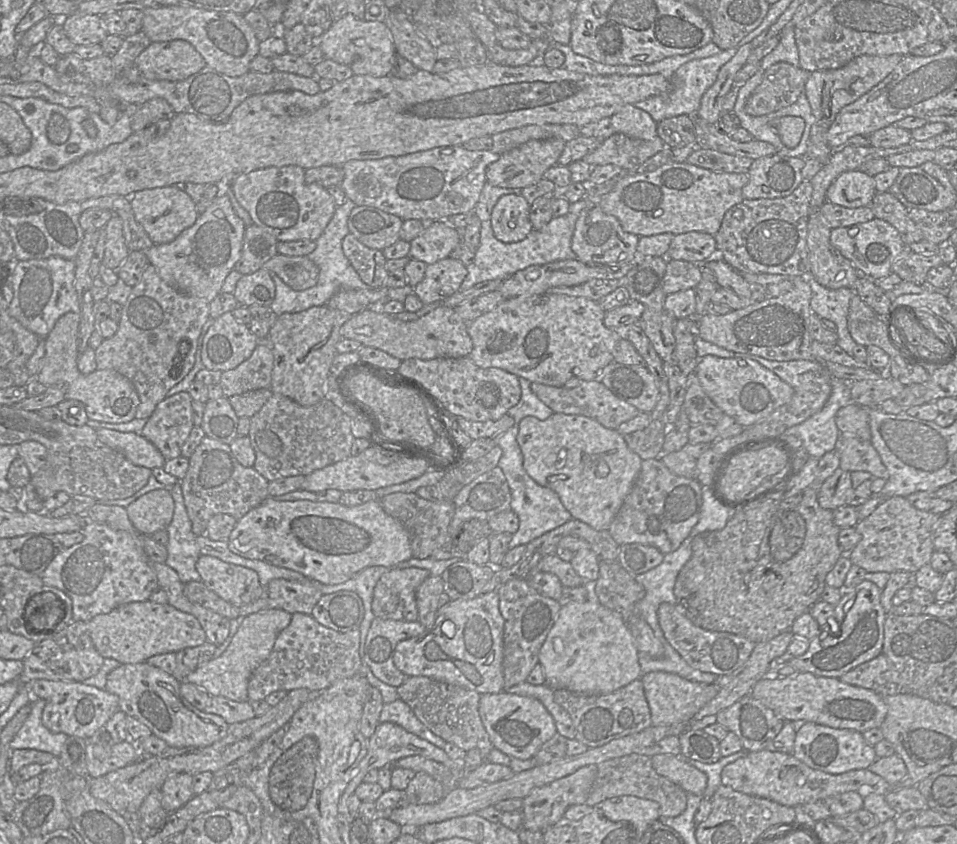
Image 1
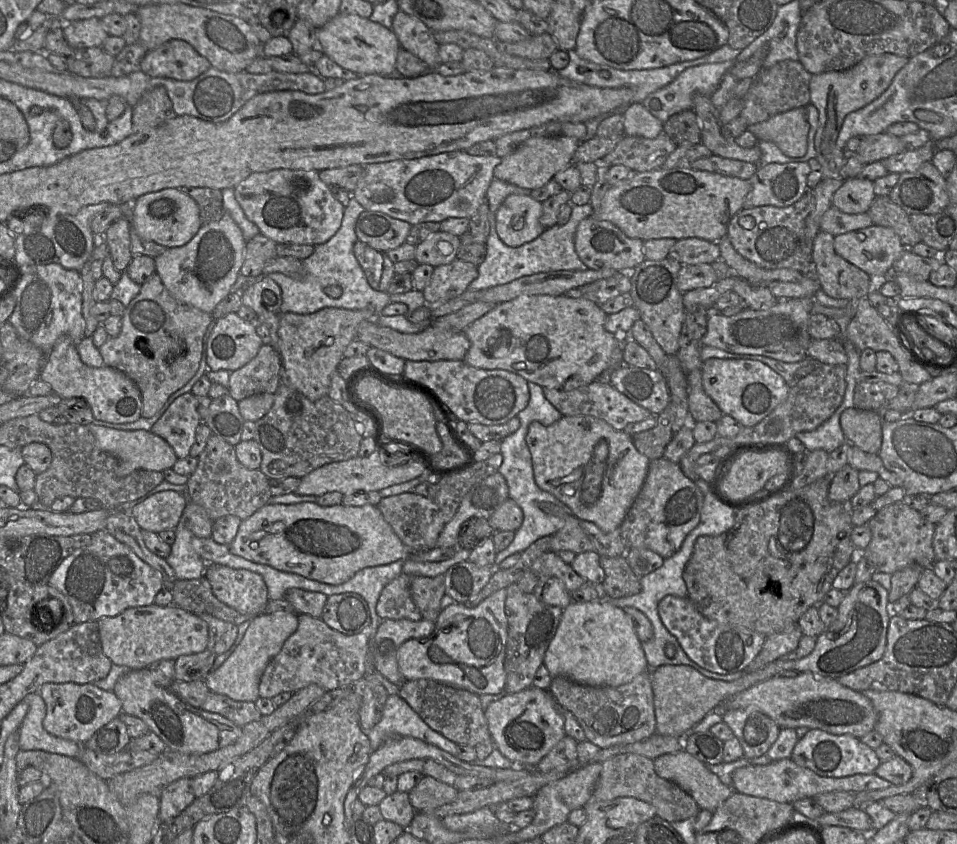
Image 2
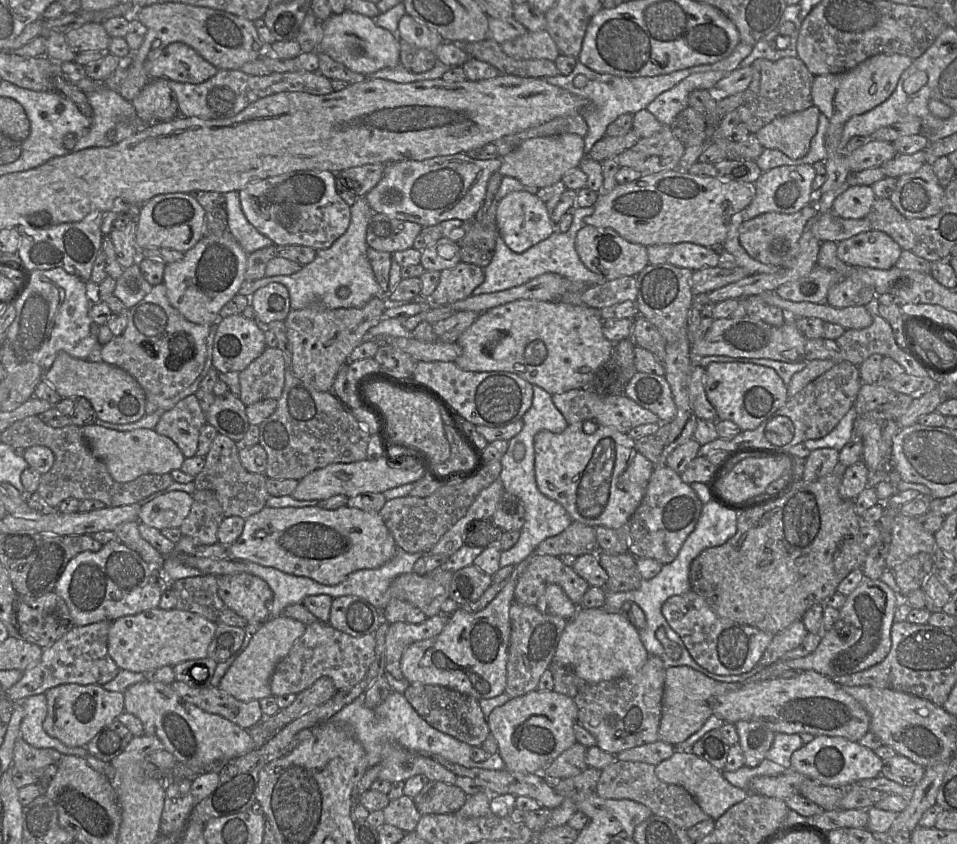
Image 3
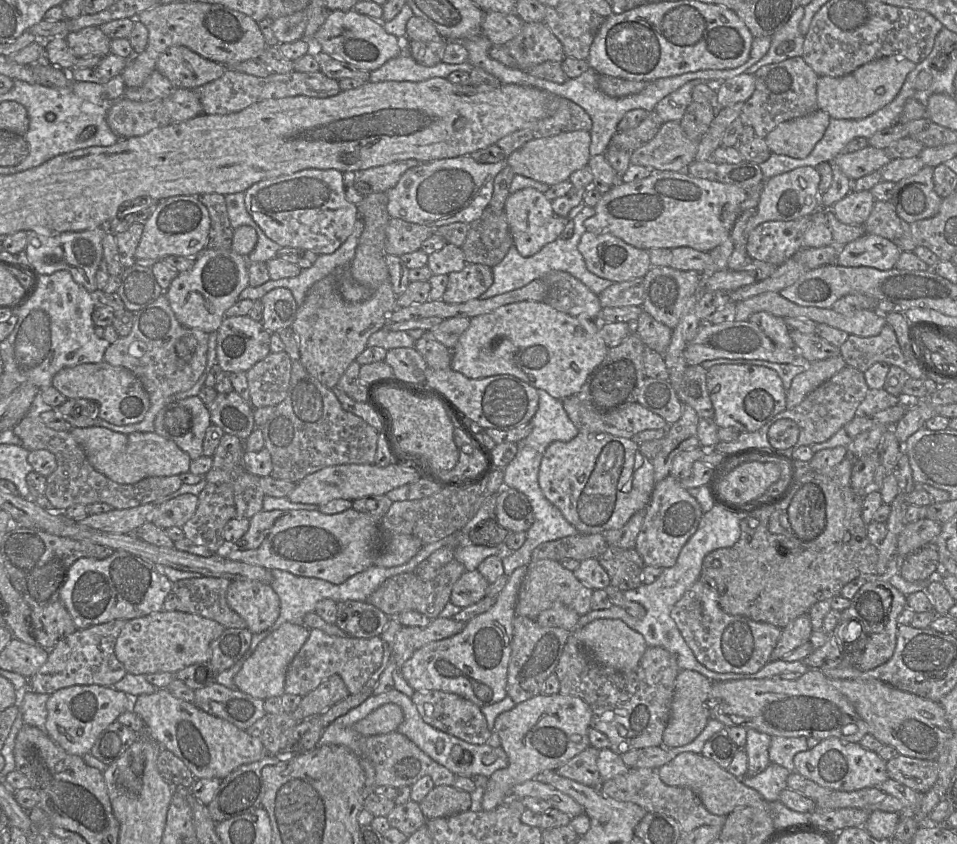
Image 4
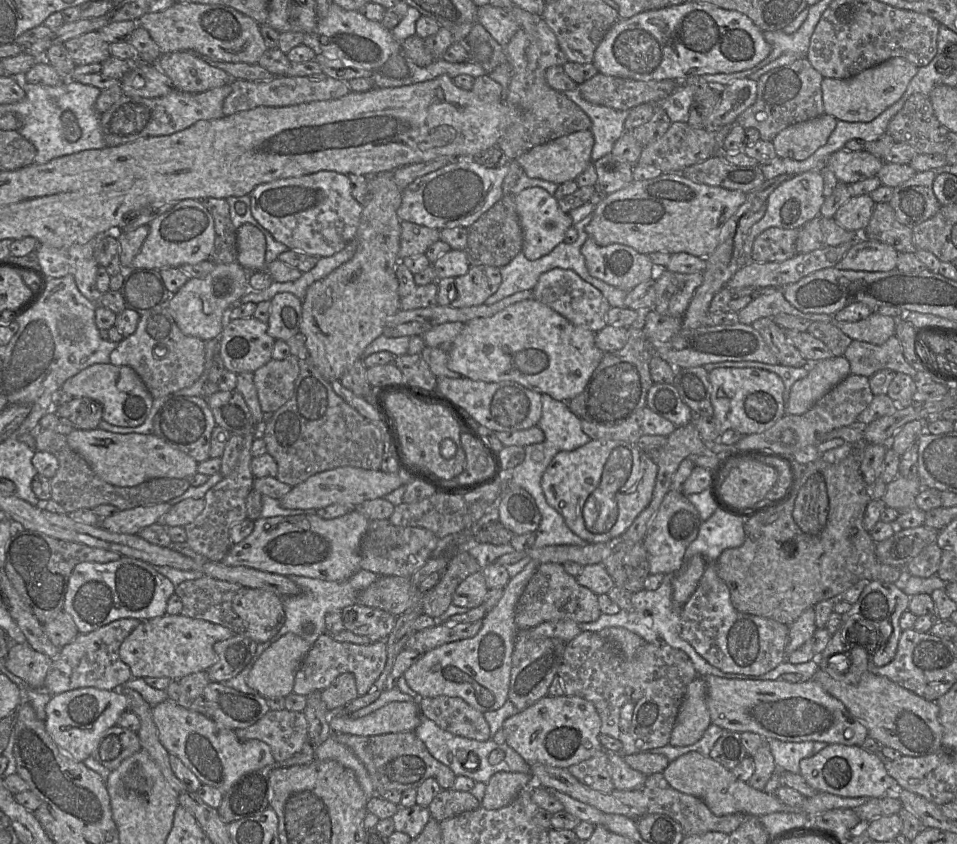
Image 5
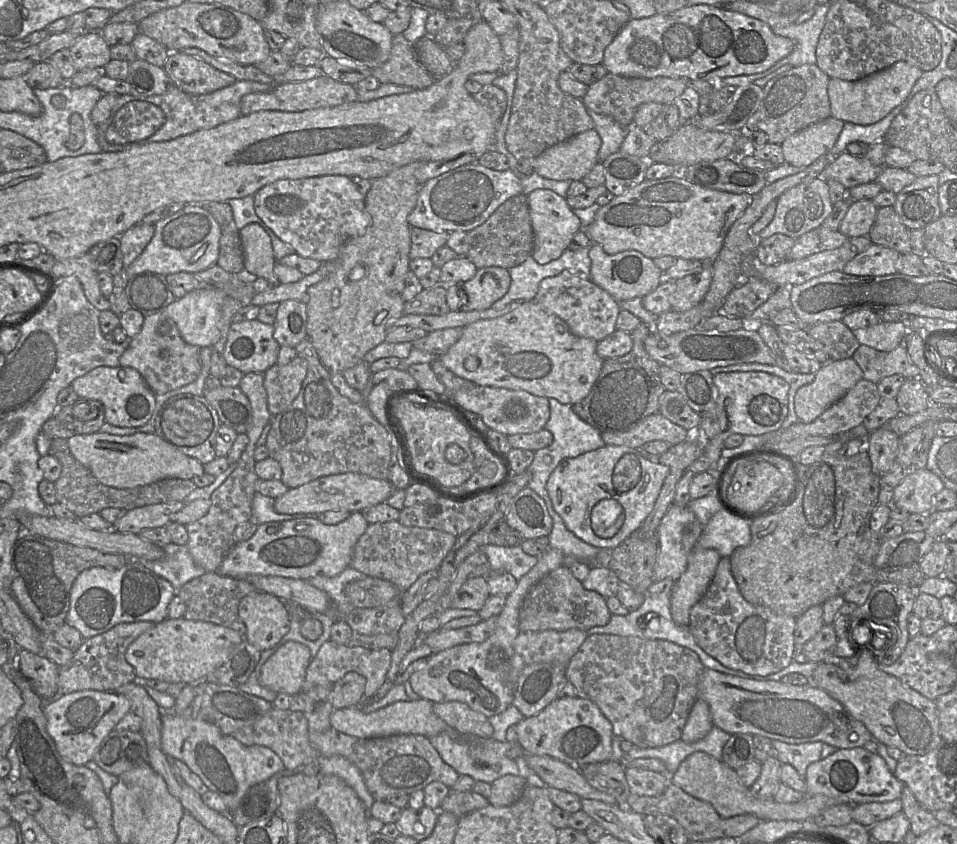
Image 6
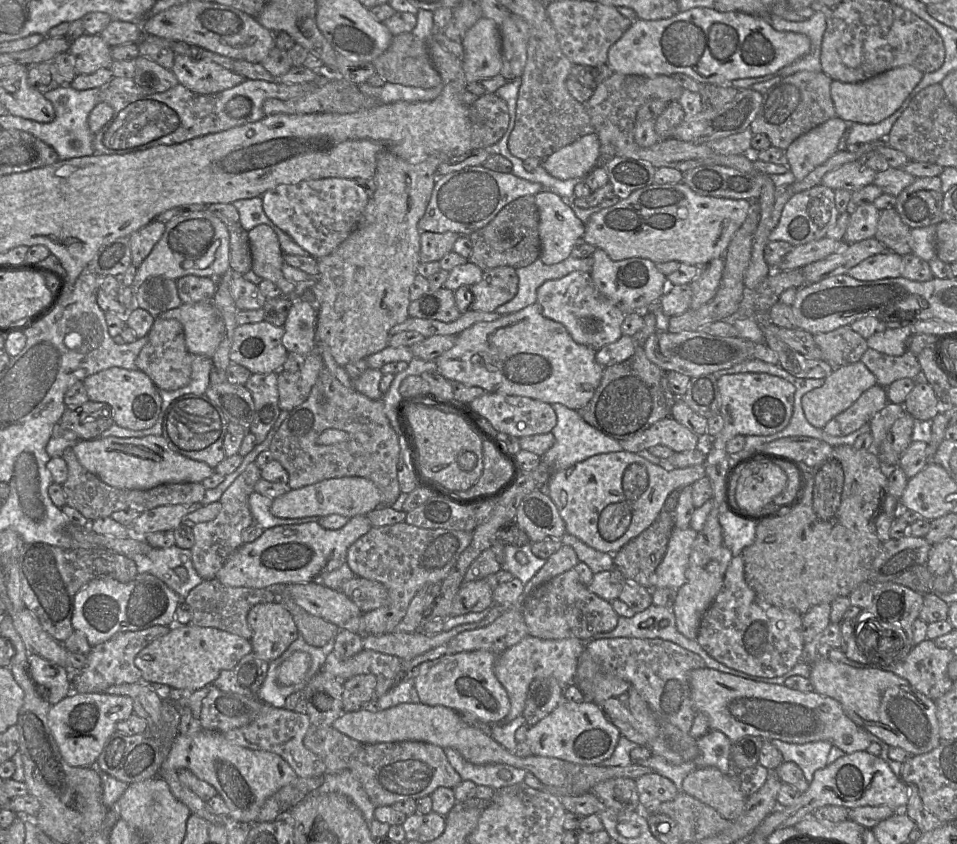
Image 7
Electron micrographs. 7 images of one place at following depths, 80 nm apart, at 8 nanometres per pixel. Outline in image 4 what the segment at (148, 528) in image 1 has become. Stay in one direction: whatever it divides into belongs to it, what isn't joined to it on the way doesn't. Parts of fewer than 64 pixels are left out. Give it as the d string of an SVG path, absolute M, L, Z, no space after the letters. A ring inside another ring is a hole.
M181 494L175 498L155 505L148 515L148 521L162 529L182 528L192 518L198 506L198 496Z

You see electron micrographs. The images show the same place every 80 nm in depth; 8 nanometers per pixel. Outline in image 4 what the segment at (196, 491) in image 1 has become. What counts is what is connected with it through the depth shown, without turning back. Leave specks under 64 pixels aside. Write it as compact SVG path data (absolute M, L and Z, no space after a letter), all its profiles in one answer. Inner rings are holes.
M225 433L212 456L212 467L203 478L208 484L232 484L236 518L250 519L263 510L265 493L261 478L245 470L242 457L243 441Z

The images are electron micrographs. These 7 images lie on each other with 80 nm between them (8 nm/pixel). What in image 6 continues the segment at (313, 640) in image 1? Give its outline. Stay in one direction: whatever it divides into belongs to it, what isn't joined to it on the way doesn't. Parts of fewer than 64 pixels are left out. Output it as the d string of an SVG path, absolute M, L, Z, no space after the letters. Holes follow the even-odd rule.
M332 640L324 642L318 653L311 659L305 675L301 692L316 686L332 687L348 672L356 672L365 680L364 700L370 698L383 684L391 664L391 651L385 648L371 650L360 646L340 645Z

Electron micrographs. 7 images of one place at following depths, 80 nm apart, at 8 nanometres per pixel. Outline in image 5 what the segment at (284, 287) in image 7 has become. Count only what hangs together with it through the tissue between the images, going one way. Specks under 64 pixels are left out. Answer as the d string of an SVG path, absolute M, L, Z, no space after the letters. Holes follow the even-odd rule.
M247 223L237 228L237 261L248 272L267 270L266 246L266 238L256 226Z

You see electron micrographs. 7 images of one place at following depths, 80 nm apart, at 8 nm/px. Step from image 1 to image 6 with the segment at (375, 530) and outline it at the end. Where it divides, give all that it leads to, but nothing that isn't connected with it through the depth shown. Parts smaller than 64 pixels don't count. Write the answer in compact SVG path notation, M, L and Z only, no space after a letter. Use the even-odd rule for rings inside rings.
M359 511L350 513L345 520L335 525L326 525L314 518L260 524L250 539L235 544L218 573L239 580L246 580L249 575L280 576L305 581L315 576L334 577L350 567L354 546L368 525Z

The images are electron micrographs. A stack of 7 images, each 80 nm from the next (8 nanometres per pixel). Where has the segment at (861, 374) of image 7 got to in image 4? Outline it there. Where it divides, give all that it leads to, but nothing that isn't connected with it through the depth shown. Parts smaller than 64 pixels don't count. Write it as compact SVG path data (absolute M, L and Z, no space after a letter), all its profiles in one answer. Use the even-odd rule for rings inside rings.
M841 355L815 361L807 365L807 370L796 375L786 394L786 408L792 409L803 399L843 369L847 364Z

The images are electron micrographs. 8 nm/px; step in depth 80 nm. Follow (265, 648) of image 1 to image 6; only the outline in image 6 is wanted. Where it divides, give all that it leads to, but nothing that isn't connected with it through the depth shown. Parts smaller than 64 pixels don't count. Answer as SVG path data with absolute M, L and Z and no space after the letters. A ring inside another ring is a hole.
M295 641L277 646L261 667L260 684L278 694L300 694L312 659L310 649Z

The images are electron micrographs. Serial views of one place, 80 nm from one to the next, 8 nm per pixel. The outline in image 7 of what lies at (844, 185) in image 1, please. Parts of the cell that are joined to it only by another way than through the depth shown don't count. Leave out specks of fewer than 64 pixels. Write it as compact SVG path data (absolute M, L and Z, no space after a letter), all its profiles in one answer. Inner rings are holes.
M873 203L857 206L849 216L844 243L852 244L873 238L877 231L880 211Z

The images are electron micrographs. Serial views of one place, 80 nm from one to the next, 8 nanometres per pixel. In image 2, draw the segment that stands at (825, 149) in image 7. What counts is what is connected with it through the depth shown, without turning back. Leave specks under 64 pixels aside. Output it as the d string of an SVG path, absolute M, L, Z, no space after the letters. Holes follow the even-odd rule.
M804 107L777 114L749 125L749 131L758 141L774 143L789 157L802 157L807 152L810 125Z

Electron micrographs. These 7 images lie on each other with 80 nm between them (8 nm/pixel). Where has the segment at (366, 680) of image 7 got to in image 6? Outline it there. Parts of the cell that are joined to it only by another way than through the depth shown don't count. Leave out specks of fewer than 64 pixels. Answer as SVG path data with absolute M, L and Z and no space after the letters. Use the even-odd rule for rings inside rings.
M348 672L331 687L329 700L334 709L359 706L363 703L365 678L356 673Z

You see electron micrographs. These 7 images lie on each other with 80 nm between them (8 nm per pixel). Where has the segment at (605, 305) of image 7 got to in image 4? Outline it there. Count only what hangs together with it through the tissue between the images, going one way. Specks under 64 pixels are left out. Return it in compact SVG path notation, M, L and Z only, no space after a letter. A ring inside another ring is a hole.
M563 271L551 272L543 280L548 285L544 302L551 307L579 319L599 319L602 311L599 297L580 280Z

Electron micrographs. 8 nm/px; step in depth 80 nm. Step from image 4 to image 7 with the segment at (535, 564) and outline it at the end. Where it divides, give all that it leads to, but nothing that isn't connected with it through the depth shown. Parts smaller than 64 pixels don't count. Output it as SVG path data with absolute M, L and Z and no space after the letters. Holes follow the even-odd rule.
M574 569L565 571L536 588L524 601L522 614L531 636L541 639L578 638L583 641L590 641L593 635L597 633L613 630L617 626L619 618L611 602L590 592L586 585L580 582Z

